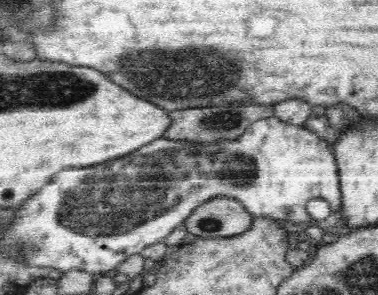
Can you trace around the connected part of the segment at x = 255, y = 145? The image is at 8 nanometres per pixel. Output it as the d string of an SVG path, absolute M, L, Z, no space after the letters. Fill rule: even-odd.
M273 115L253 122L237 140L199 145L155 139L117 161L111 159L97 167L71 167L55 175L35 199L21 205L27 207L27 215L23 215L23 223L19 223L19 235L27 235L27 239L39 243L35 263L47 263L47 267L57 268L62 273L75 268L104 275L127 257L139 255L148 245L163 242L194 209L217 196L239 200L255 218L271 216L290 229L302 228L312 219L306 210L311 199L325 199L331 212L339 211L339 176L334 146L305 126L285 123Z

